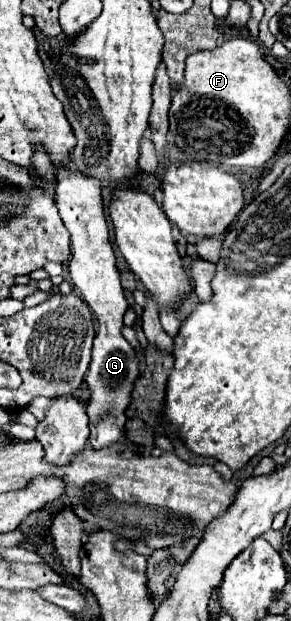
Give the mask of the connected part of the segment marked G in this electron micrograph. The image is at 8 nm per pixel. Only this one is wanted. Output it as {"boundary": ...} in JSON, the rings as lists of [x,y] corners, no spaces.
{"boundary":[[[75,168],[71,170],[59,170],[57,176],[57,190],[55,190],[55,202],[61,214],[61,220],[65,228],[71,234],[71,260],[69,260],[69,274],[75,284],[75,288],[81,292],[83,300],[91,308],[95,322],[97,322],[97,334],[93,342],[93,356],[87,370],[87,386],[91,390],[87,414],[89,414],[89,428],[91,446],[105,448],[113,442],[119,442],[125,438],[125,408],[131,400],[133,382],[139,376],[139,360],[137,352],[129,346],[129,342],[123,338],[123,314],[127,310],[127,298],[125,290],[119,282],[119,270],[115,266],[115,254],[109,242],[109,230],[103,214],[103,200],[101,200],[101,188],[99,180],[83,176]]]}

